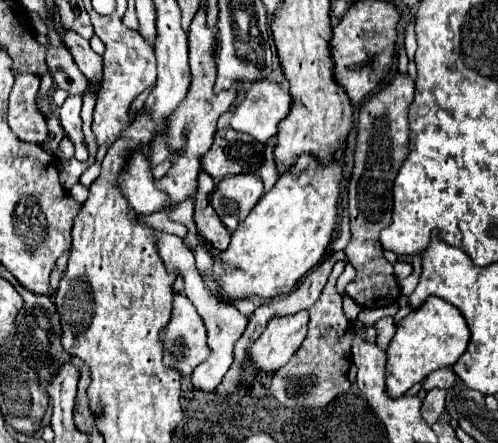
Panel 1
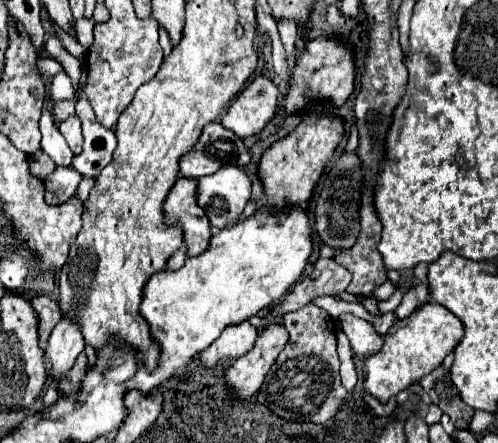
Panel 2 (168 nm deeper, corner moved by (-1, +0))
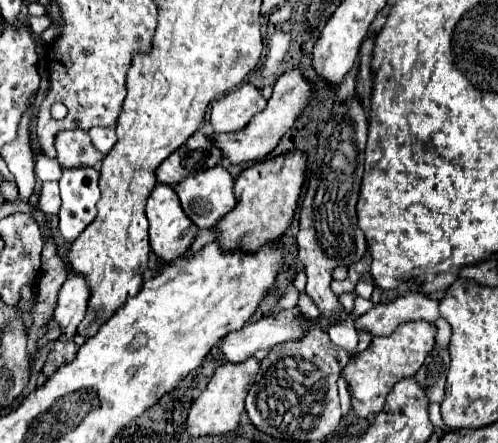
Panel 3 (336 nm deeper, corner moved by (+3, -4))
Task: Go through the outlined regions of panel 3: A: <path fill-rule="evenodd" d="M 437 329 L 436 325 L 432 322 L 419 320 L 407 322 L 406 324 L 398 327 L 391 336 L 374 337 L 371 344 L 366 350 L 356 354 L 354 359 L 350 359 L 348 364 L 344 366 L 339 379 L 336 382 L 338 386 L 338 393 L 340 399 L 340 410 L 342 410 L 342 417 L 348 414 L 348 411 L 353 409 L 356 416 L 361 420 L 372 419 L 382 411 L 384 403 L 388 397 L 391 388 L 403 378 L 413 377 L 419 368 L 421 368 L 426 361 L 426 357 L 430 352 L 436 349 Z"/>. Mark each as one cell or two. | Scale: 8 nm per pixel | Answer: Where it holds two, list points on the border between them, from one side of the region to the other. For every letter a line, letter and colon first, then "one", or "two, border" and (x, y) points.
A: two, border (341, 372), (349, 389), (351, 408)

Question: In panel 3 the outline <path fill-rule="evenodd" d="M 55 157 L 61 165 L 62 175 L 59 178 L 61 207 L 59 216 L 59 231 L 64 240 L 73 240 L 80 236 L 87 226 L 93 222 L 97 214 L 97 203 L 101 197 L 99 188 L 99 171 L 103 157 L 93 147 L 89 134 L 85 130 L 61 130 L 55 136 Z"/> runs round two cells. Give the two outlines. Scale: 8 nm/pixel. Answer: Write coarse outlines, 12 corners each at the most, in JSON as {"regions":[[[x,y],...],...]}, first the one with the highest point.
{"regions":[[[61,130],[55,157],[61,167],[100,166],[103,157],[85,130]],[[61,167],[59,231],[80,236],[101,197],[95,167]]]}

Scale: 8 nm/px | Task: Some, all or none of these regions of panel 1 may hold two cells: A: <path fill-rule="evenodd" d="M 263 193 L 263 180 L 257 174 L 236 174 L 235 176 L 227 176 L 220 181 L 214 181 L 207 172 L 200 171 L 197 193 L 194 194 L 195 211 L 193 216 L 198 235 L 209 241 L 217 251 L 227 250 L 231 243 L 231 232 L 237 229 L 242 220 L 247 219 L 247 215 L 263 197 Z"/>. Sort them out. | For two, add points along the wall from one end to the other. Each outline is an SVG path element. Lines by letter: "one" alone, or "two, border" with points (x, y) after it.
A: two, border (216, 181), (209, 200), (214, 212), (231, 231)

